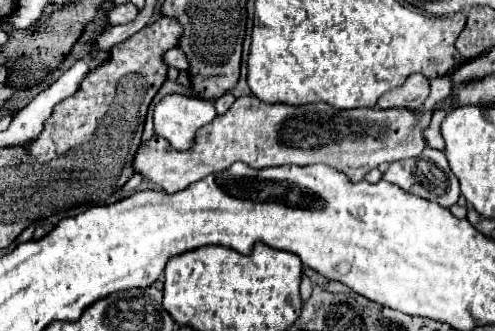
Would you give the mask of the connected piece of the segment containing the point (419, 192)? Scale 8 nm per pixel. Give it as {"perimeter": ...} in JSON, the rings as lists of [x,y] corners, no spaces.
{"perimeter":[[[425,148],[421,152],[421,156],[417,158],[409,158],[409,160],[397,160],[393,162],[385,172],[383,172],[383,180],[403,188],[405,192],[411,192],[415,196],[421,196],[425,200],[431,200],[431,202],[437,202],[441,204],[443,208],[451,208],[453,204],[457,204],[457,198],[459,198],[459,182],[455,178],[455,174],[449,170],[449,164],[447,164],[447,158],[441,150],[433,150],[433,148]]]}

